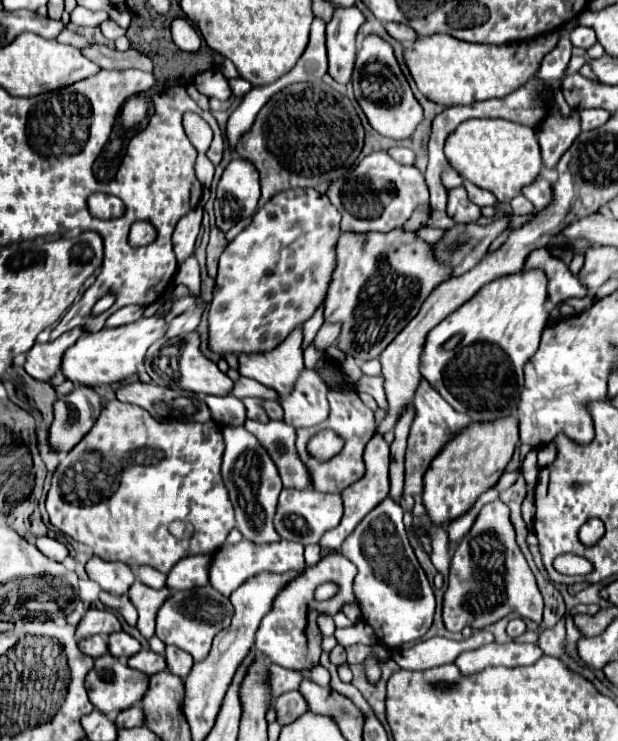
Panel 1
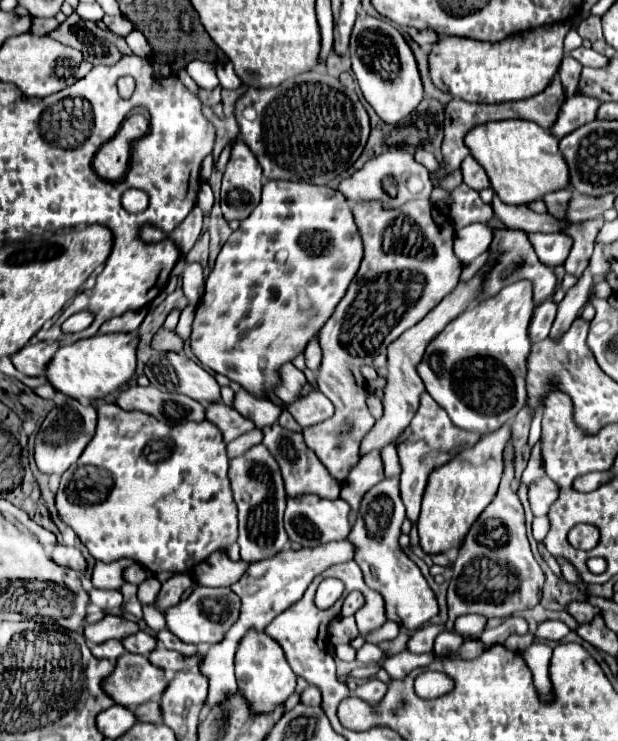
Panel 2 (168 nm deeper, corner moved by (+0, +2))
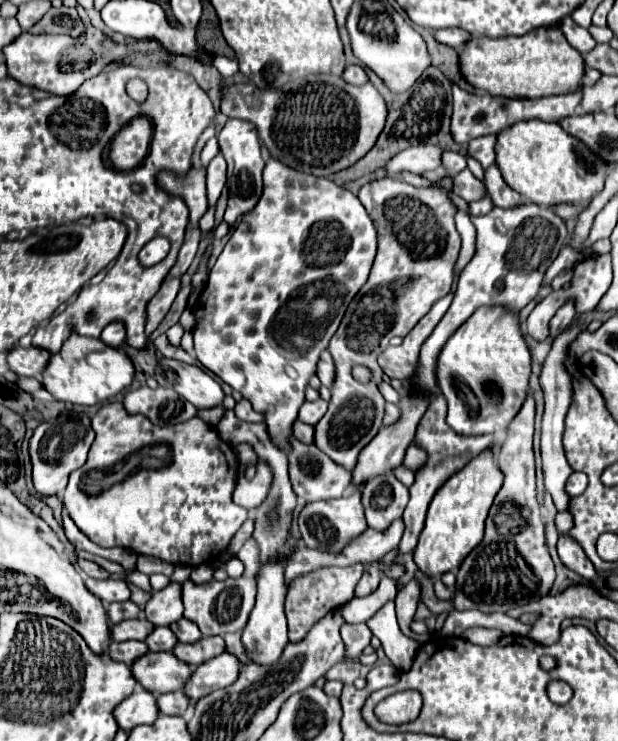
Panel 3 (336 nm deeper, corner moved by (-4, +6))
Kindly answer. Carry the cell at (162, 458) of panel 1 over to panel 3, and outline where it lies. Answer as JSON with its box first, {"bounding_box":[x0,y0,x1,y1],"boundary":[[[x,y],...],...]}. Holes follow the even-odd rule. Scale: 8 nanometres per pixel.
{"bounding_box":[64,402,248,566],"boundary":[[[120,402],[104,404],[92,416],[92,428],[96,432],[96,440],[94,440],[94,444],[92,444],[92,448],[88,452],[88,460],[86,460],[86,464],[82,468],[78,468],[78,470],[74,470],[70,474],[70,482],[68,482],[66,492],[64,492],[64,504],[68,508],[70,518],[76,522],[76,526],[82,532],[86,532],[86,536],[90,536],[90,540],[98,542],[104,548],[120,546],[120,548],[128,548],[128,550],[132,550],[136,554],[154,556],[154,558],[160,558],[160,560],[170,562],[170,564],[186,564],[186,566],[198,566],[198,564],[214,562],[214,558],[228,548],[232,536],[238,532],[238,528],[246,520],[248,512],[232,502],[232,492],[236,488],[236,478],[238,478],[238,456],[236,456],[234,448],[230,444],[226,444],[218,436],[216,428],[208,426],[200,418],[190,418],[190,420],[186,420],[182,424],[174,424],[174,426],[154,426],[142,414],[128,414]]]}

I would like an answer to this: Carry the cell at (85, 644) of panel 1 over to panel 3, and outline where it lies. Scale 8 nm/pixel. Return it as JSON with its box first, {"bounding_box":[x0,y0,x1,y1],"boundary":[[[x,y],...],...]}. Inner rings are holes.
{"bounding_box":[108,642,148,664],"boundary":[[[112,642],[108,656],[112,660],[124,662],[124,664],[134,664],[134,660],[138,660],[138,656],[144,656],[148,652],[144,642]]]}

